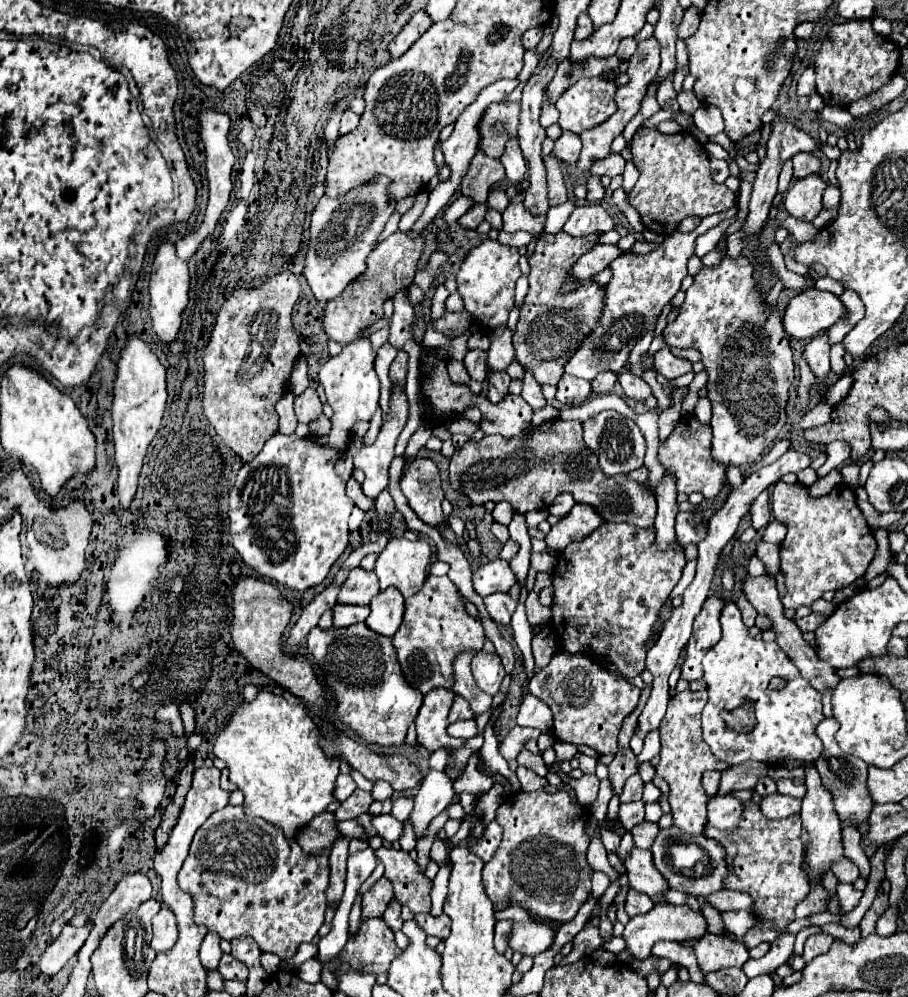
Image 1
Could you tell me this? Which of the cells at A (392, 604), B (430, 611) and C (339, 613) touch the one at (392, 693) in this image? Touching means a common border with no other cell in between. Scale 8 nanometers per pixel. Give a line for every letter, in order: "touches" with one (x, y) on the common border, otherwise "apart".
A: touches (376, 632)
B: touches (401, 670)
C: touches (348, 626)

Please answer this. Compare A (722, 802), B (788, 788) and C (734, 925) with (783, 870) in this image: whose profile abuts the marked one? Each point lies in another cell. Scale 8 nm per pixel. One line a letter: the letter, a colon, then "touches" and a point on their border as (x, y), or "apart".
A: touches (728, 829)
B: apart
C: touches (754, 916)

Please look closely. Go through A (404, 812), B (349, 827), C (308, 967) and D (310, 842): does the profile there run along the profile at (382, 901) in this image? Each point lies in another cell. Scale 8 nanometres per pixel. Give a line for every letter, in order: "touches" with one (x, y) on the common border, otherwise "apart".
A: apart
B: apart
C: apart
D: apart

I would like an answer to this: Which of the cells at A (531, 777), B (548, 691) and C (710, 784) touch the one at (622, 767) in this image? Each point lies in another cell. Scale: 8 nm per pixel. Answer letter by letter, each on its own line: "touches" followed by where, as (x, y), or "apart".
A: apart
B: touches (625, 720)
C: apart

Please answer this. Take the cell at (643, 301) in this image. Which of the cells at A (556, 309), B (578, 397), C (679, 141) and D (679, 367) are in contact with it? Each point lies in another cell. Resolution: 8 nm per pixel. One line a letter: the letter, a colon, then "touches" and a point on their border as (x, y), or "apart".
A: touches (588, 333)
B: touches (577, 376)
C: touches (720, 212)
D: apart

